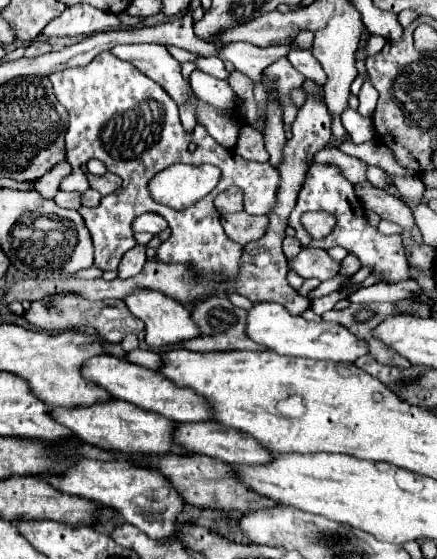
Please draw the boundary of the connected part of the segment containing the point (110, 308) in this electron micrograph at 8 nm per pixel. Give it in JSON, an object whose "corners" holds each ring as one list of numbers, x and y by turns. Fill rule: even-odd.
{"corners":[[53,294,53,298,41,298,41,302,33,302,31,310,25,312,25,320,37,330,45,332,63,332,75,326,93,326,107,342,121,342,127,334,139,334,143,330,143,322,127,310,125,302,99,300,93,306,91,300,73,298,73,294]]}

